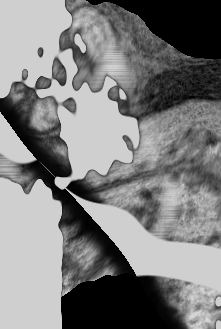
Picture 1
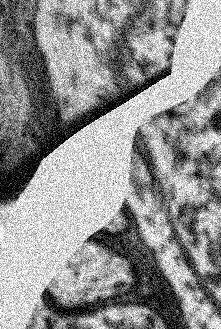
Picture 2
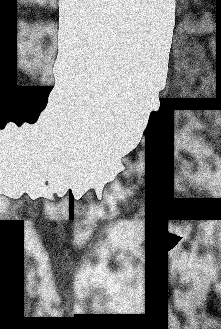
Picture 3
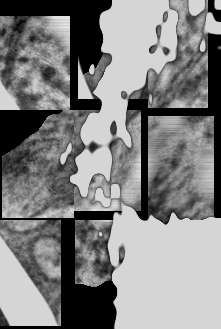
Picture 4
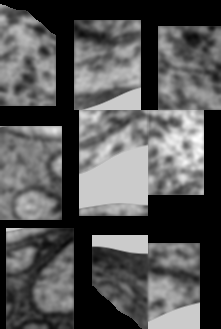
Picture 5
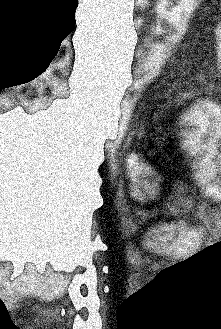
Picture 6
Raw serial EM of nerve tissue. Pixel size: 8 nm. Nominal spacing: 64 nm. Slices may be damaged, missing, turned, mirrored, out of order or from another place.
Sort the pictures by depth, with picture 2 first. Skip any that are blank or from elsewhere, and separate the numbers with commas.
2, 4, 3, 6, 5, 1

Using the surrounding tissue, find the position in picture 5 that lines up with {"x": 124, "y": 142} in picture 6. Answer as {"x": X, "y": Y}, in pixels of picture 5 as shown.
{"x": 37, "y": 234}

